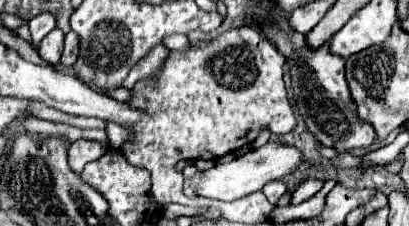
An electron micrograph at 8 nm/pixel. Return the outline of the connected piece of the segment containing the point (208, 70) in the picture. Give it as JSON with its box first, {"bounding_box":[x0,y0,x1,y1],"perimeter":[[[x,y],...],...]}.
{"bounding_box":[122,27,296,207],"perimeter":[[[242,27],[222,33],[210,45],[190,47],[186,53],[172,51],[164,71],[160,71],[156,79],[156,87],[154,79],[140,81],[134,87],[138,91],[132,89],[134,97],[130,103],[136,109],[146,111],[148,117],[142,119],[138,127],[130,127],[134,139],[122,145],[122,153],[132,165],[150,169],[150,195],[154,201],[162,207],[168,203],[212,207],[208,203],[219,200],[188,199],[182,193],[182,173],[174,169],[180,159],[218,159],[254,141],[258,127],[262,125],[268,125],[278,137],[292,131],[296,119],[282,77],[284,55],[280,55],[254,27]]]}

